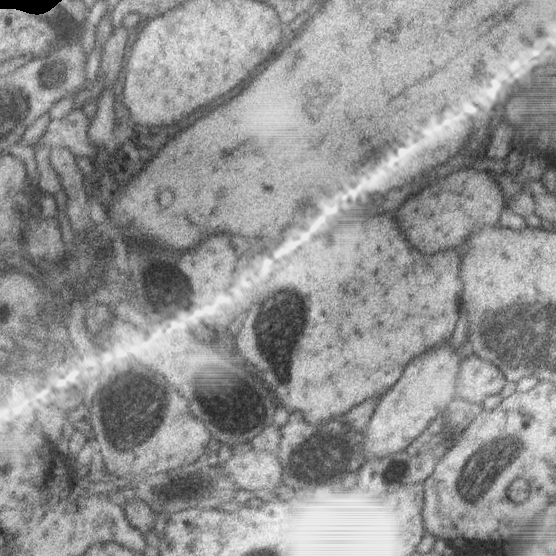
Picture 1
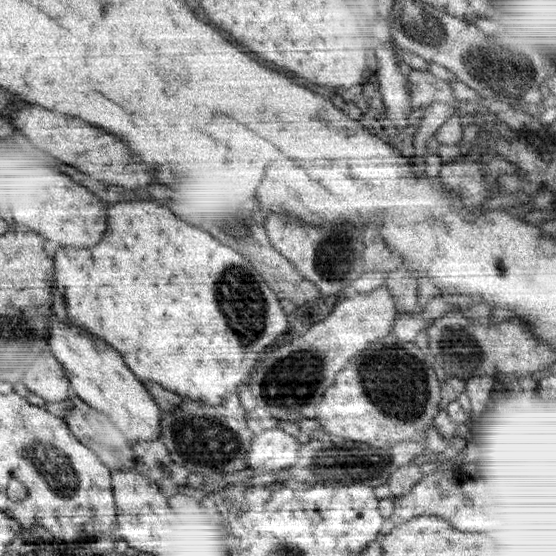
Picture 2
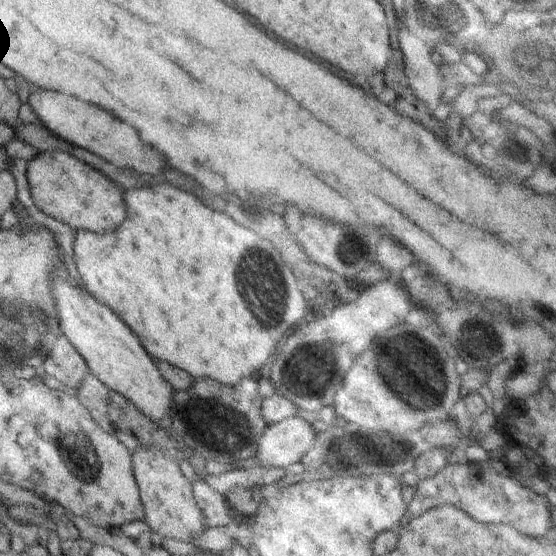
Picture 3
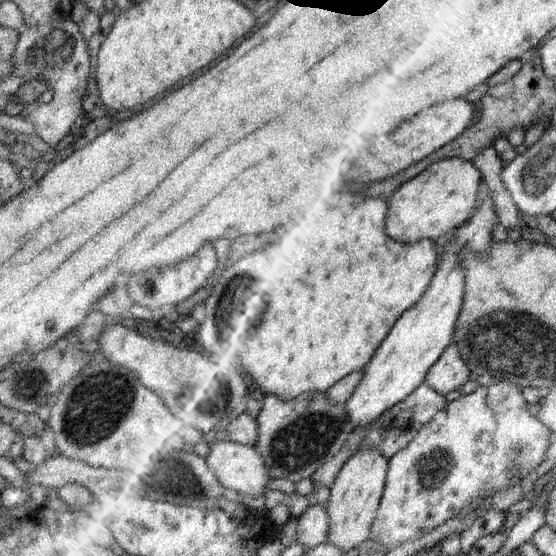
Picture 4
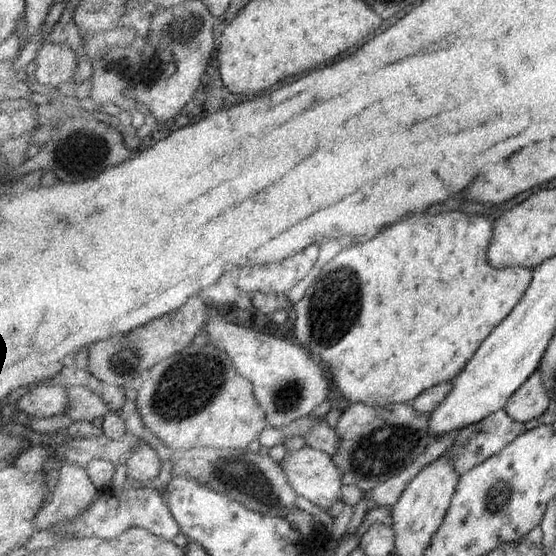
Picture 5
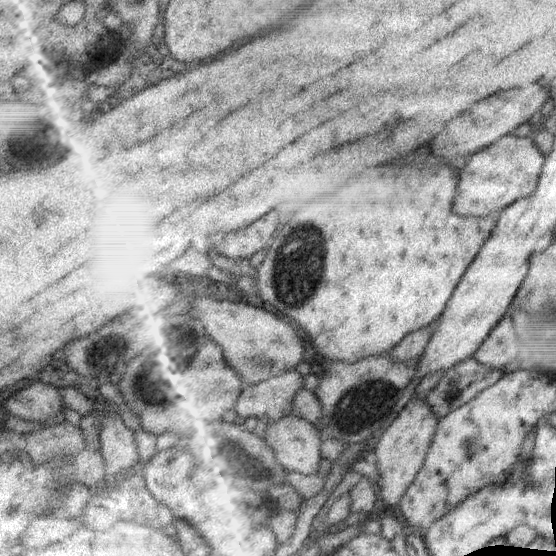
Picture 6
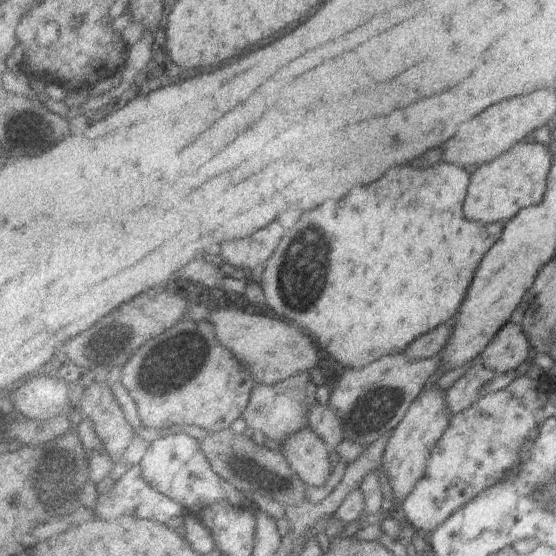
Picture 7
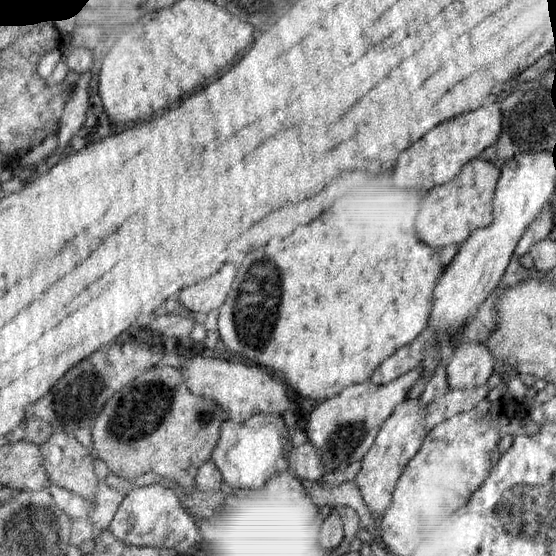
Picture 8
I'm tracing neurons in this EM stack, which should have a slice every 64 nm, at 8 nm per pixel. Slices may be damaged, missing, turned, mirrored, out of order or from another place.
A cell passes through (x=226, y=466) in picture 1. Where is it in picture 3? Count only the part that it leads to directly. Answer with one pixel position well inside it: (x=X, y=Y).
(x=280, y=445)

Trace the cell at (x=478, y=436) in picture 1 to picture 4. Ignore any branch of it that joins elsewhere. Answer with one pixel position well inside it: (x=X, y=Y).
(x=469, y=451)

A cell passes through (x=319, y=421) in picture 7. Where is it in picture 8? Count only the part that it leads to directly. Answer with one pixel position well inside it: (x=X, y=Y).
(x=305, y=461)

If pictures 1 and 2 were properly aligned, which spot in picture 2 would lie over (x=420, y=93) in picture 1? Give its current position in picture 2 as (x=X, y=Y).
(x=70, y=77)

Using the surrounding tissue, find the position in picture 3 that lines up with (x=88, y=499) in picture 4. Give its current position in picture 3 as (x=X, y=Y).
(x=420, y=458)

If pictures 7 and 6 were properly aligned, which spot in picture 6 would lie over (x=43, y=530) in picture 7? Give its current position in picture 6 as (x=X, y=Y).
(x=46, y=538)

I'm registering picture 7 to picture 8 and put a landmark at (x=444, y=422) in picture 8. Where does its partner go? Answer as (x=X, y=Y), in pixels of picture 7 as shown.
(x=480, y=398)

